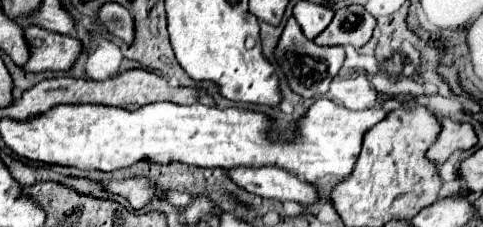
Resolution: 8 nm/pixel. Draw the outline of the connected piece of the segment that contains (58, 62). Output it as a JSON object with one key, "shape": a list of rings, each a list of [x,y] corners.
{"shape":[[[28,27],[24,35],[32,51],[24,71],[68,71],[82,53],[82,43],[68,35],[48,33],[40,27]]]}

